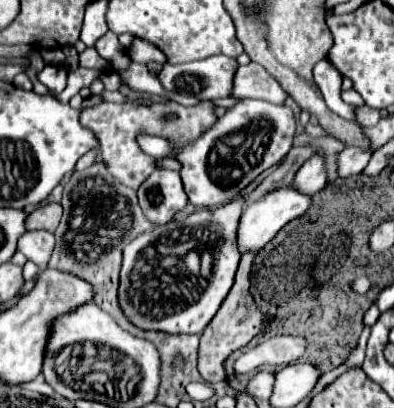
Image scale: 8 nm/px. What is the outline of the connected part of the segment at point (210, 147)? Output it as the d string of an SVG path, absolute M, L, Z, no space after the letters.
M241 99L239 103L229 107L225 111L225 115L213 123L213 127L203 131L203 135L189 141L187 145L179 147L171 139L161 137L161 135L151 135L151 133L139 133L137 143L139 143L139 149L145 151L145 155L156 159L175 158L181 163L181 179L183 179L185 191L189 195L189 201L195 207L221 207L221 205L233 201L259 173L263 173L267 167L279 163L289 153L293 135L295 135L295 127L297 127L297 119L287 105L273 105L269 101L259 101L259 99Z

